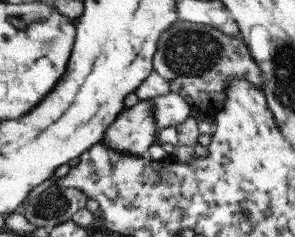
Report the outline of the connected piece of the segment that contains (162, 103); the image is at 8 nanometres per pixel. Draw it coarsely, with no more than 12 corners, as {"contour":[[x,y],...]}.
{"contour":[[178,93],[154,97],[160,130],[178,126],[194,113]]}

